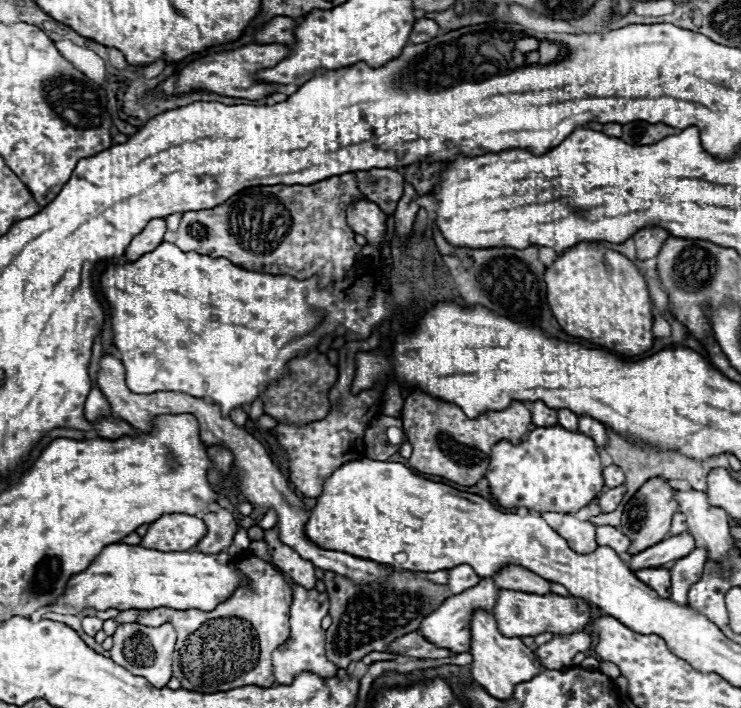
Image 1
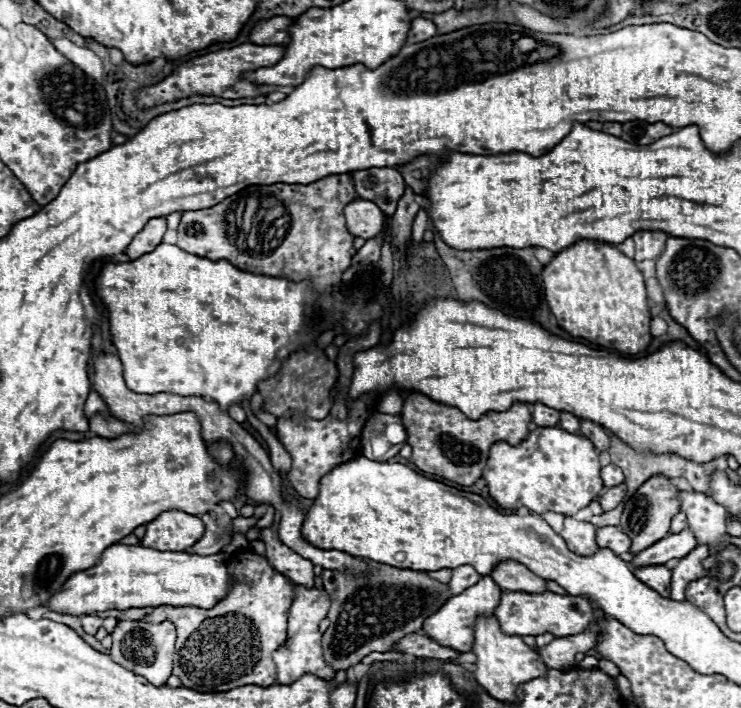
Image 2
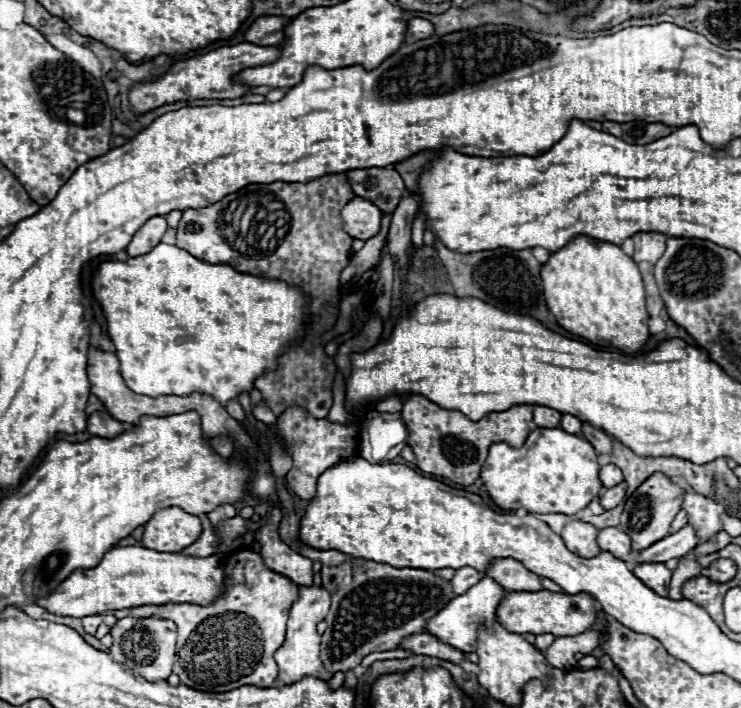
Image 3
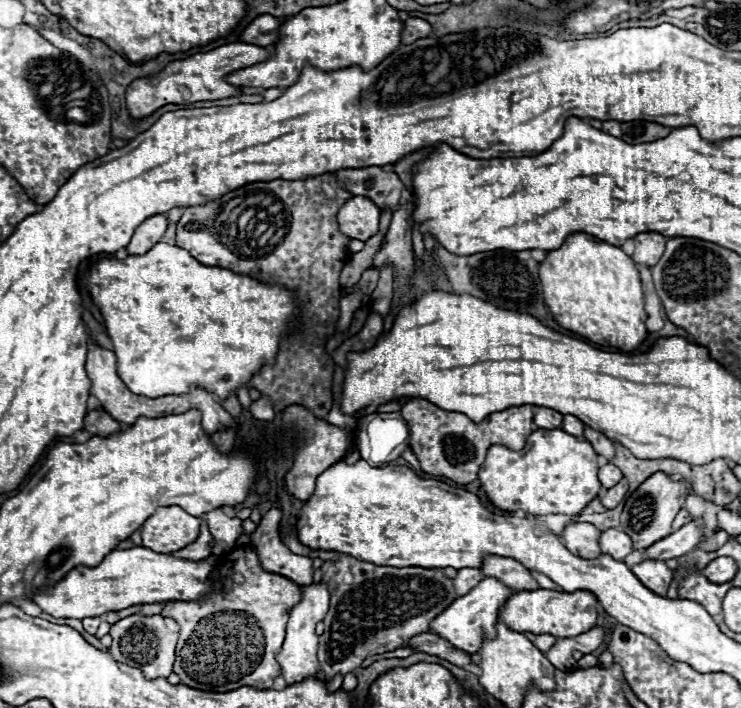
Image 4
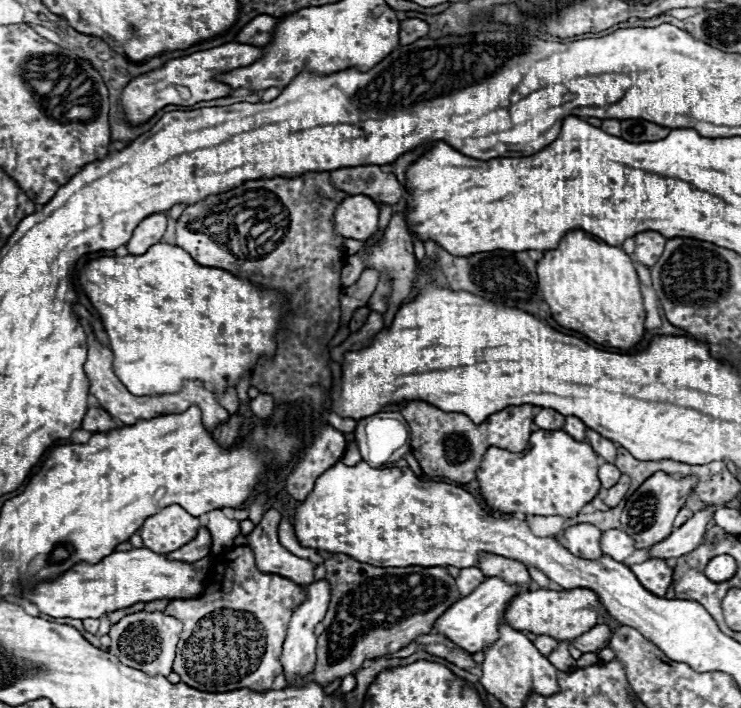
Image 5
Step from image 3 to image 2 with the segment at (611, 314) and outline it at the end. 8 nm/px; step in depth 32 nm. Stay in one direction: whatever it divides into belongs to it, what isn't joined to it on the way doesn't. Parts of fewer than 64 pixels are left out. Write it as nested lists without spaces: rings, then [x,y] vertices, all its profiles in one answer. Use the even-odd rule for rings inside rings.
[[[576,240],[544,266],[542,280],[550,312],[568,334],[624,354],[638,354],[648,348],[652,334],[644,280],[636,262],[616,246]]]

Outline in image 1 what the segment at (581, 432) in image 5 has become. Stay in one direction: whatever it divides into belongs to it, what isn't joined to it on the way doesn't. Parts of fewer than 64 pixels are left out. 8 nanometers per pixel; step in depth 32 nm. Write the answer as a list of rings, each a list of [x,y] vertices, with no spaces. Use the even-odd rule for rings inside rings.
[[[558,410],[558,424],[570,432],[578,430],[578,416],[570,410]]]

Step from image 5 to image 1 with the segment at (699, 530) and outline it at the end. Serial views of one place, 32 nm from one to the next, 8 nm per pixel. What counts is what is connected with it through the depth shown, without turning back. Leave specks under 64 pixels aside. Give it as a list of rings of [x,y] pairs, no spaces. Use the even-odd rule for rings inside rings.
[[[684,532],[680,536],[668,536],[662,542],[642,550],[640,554],[634,554],[632,560],[628,562],[630,570],[642,570],[642,568],[654,568],[654,566],[664,566],[670,560],[680,560],[688,556],[696,548],[694,538],[690,532]]]

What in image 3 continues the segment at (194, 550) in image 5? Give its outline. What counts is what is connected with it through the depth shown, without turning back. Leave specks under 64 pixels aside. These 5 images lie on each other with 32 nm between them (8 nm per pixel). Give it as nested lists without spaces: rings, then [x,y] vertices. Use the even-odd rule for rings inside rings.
[[[204,514],[200,518],[202,518],[202,534],[200,534],[200,538],[194,544],[190,544],[188,548],[184,548],[180,554],[190,554],[194,558],[206,558],[206,556],[214,554],[214,550],[218,546],[218,538],[212,532],[210,520]]]

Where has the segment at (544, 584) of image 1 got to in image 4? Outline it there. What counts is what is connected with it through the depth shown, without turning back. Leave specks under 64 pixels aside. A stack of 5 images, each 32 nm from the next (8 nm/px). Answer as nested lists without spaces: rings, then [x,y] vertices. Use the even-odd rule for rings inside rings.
[[[486,556],[482,562],[482,572],[486,576],[494,576],[502,580],[506,586],[516,590],[538,590],[538,584],[532,578],[530,570],[512,558]]]

